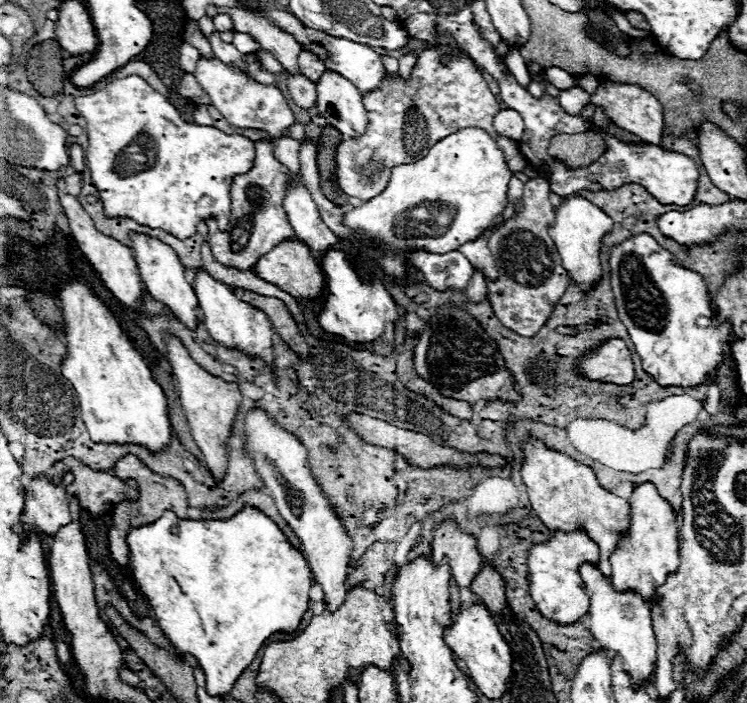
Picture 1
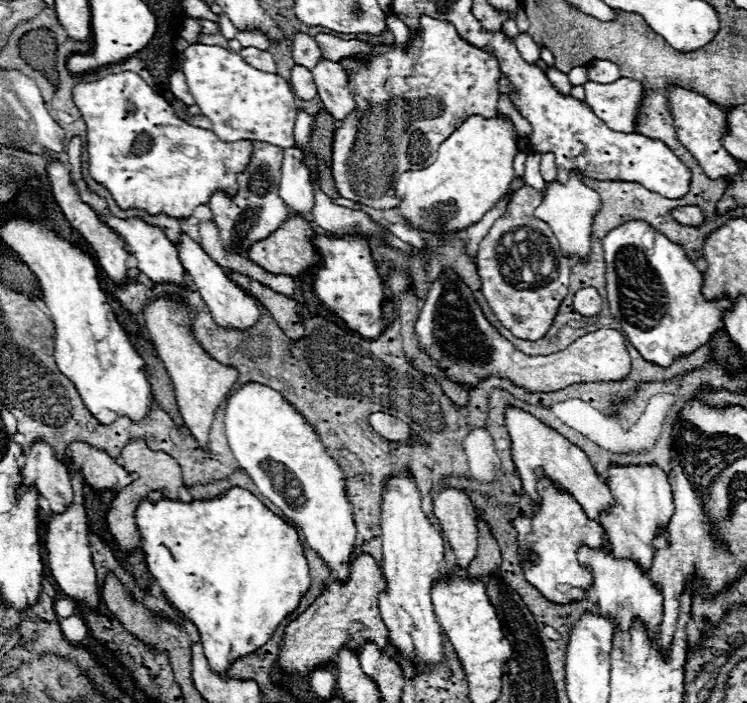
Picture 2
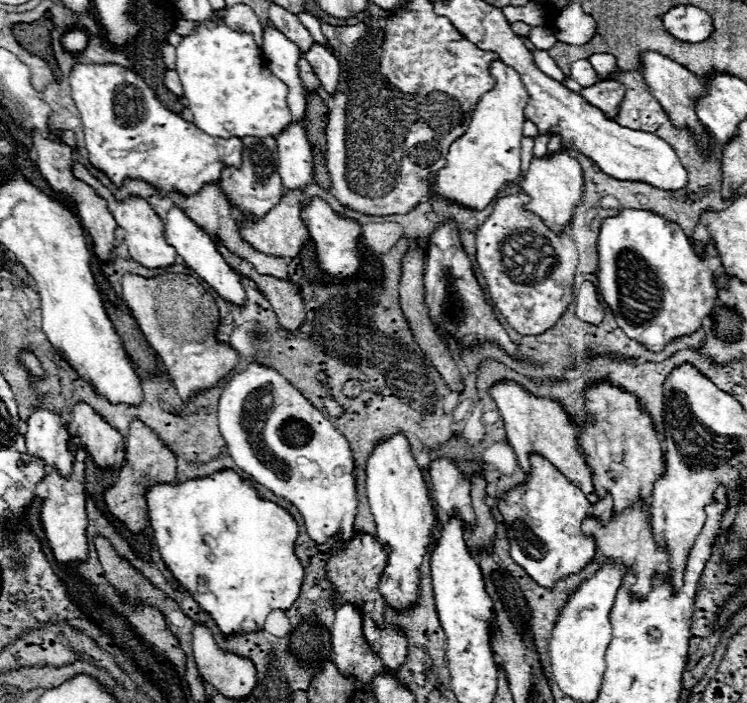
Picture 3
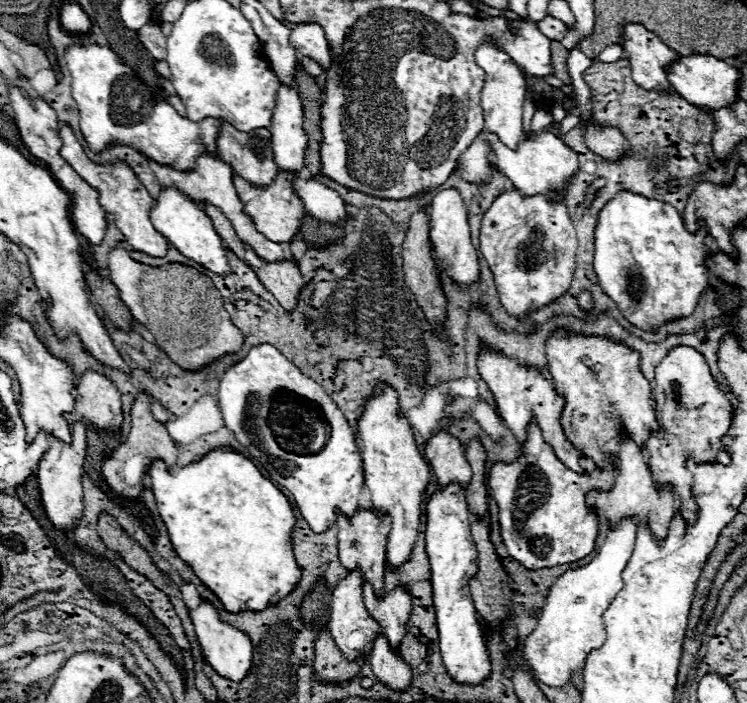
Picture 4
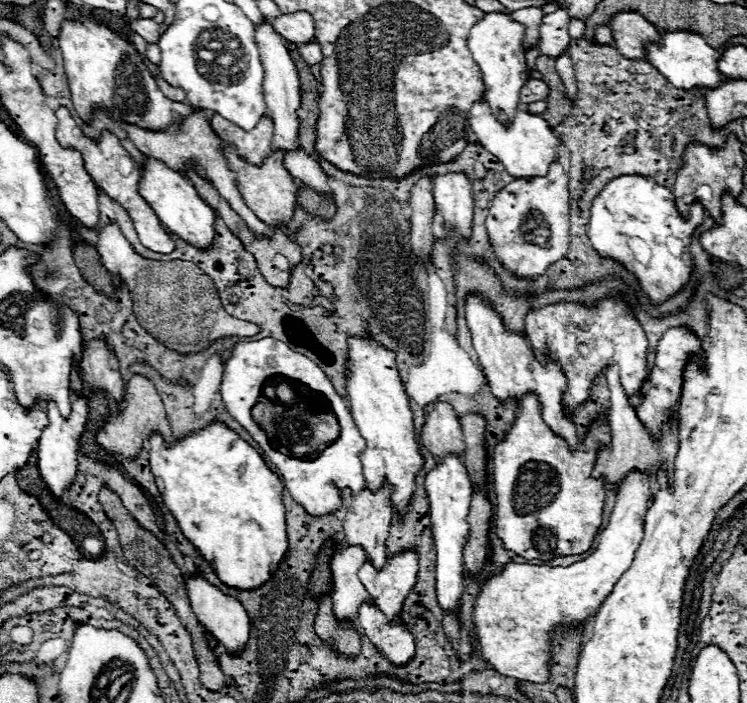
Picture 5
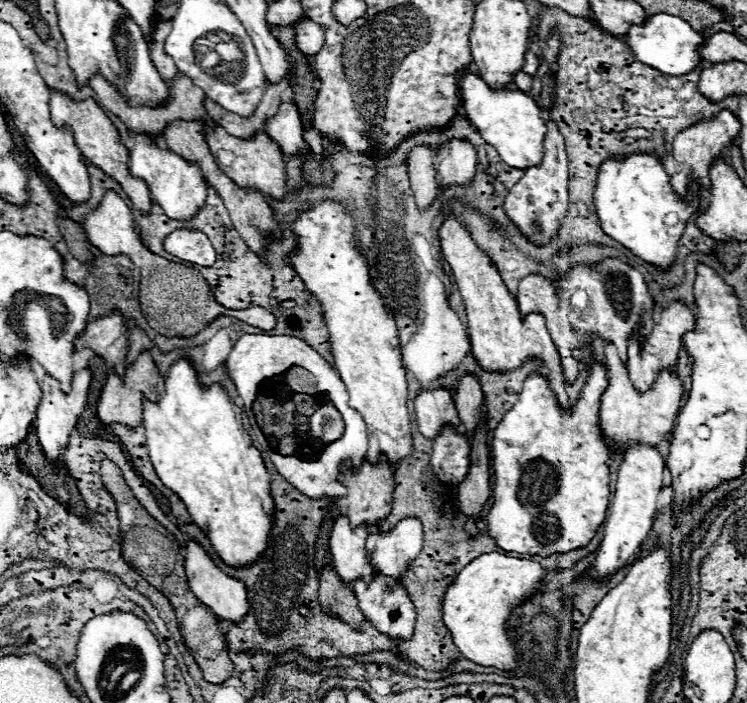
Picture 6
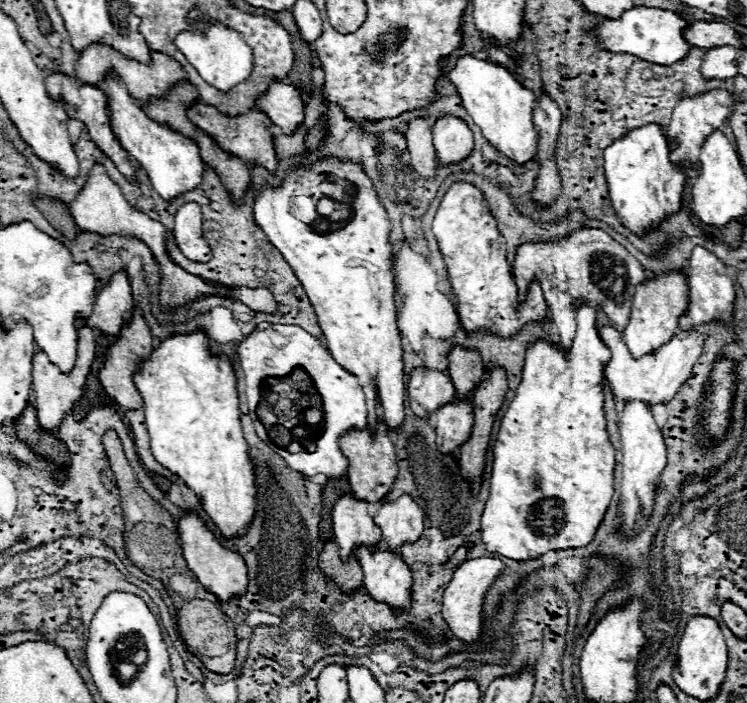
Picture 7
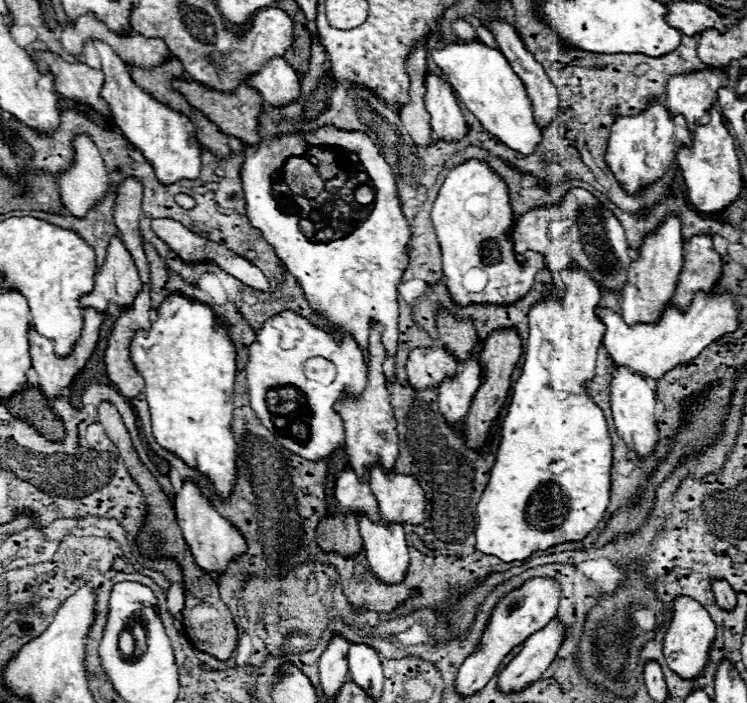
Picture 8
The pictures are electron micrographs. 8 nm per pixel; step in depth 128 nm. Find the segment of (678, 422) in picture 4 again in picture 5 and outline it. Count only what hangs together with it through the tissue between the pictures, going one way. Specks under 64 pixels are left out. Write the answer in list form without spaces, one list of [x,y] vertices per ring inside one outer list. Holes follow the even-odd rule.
[[[672,328],[658,342],[656,356],[650,360],[650,372],[648,372],[648,384],[646,384],[648,392],[646,396],[642,396],[642,402],[636,406],[638,418],[642,420],[642,424],[646,424],[646,428],[650,428],[650,436],[662,436],[662,424],[668,420],[670,412],[674,412],[676,400],[684,384],[684,368],[690,362],[692,354],[702,356],[702,344],[686,328]]]

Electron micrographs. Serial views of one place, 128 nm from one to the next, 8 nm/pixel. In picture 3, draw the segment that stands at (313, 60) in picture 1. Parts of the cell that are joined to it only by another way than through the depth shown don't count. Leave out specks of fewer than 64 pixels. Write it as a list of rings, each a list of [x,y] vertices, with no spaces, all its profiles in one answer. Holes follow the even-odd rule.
[[[270,4],[270,12],[268,12],[268,14],[270,14],[272,24],[274,24],[290,42],[294,42],[294,44],[300,48],[302,56],[314,46],[314,40],[312,40],[308,28],[298,20],[296,14],[292,14],[292,12],[276,6],[276,4]]]

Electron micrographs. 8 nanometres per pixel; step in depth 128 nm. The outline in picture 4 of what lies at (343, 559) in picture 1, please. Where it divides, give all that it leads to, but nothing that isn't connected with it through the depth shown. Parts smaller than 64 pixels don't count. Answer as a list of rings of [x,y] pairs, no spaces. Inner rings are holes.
[[[262,344],[252,348],[242,362],[234,364],[230,370],[224,372],[218,388],[218,408],[222,412],[224,426],[234,432],[236,440],[246,450],[246,454],[260,464],[260,468],[274,484],[278,484],[294,498],[312,532],[326,532],[326,528],[330,528],[336,522],[338,512],[342,512],[348,518],[354,516],[354,512],[358,510],[360,494],[364,490],[362,458],[358,452],[354,432],[348,426],[342,412],[330,400],[330,396],[322,390],[322,386],[306,378],[274,346]],[[290,394],[312,400],[312,406],[320,414],[322,422],[330,426],[328,440],[324,448],[316,454],[298,456],[282,450],[274,438],[274,432],[268,426],[272,402],[280,396]]]

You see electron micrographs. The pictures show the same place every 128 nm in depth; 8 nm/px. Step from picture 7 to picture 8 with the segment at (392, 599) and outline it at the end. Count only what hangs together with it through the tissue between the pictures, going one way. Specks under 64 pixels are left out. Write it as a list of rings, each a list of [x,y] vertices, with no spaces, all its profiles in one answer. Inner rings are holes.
[[[362,516],[360,536],[364,542],[370,572],[374,572],[378,580],[386,580],[386,584],[398,584],[398,580],[406,578],[406,568],[410,566],[410,552],[404,528],[400,524],[394,524],[388,530],[386,524],[372,524],[366,516]]]

